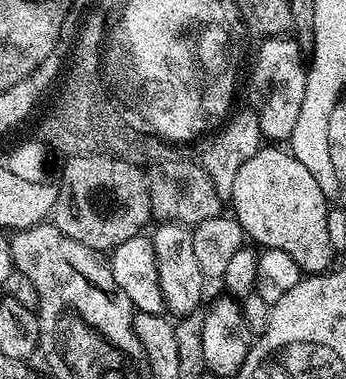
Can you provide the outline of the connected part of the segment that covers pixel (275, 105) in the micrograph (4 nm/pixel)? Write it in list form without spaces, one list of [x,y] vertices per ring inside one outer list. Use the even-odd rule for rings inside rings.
[[[287,35],[268,37],[257,51],[260,61],[252,67],[254,82],[248,87],[250,108],[256,113],[260,135],[265,141],[286,142],[292,137],[298,110],[302,110],[302,94],[306,94],[306,60],[299,45]]]

